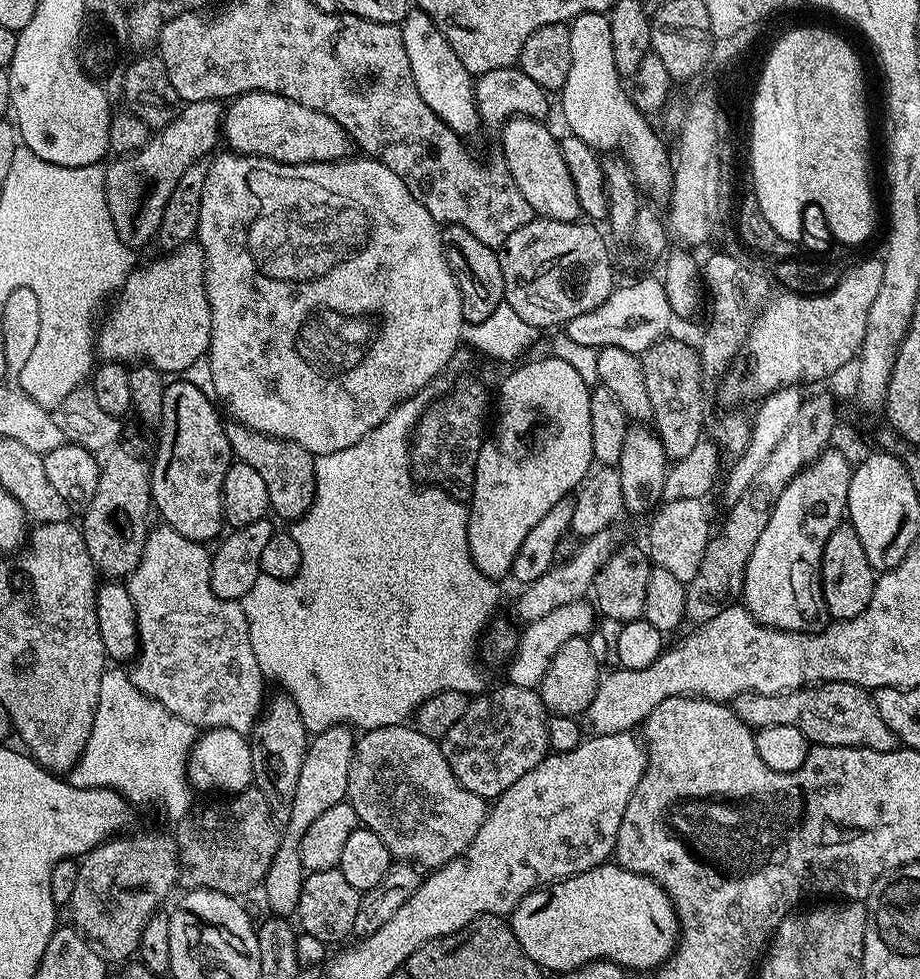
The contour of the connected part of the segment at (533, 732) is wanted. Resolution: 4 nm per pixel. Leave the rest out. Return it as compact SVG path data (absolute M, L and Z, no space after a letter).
M507 682L493 692L485 691L477 695L468 705L468 709L439 741L446 762L450 762L450 770L454 770L454 778L466 790L485 798L498 798L514 782L541 763L549 755L548 717L539 691Z

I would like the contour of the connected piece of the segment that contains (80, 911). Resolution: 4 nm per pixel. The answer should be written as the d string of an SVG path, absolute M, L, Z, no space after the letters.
M160 832L128 835L109 838L82 857L70 905L71 923L109 961L127 961L137 955L143 927L177 883L176 841L171 835L163 836Z

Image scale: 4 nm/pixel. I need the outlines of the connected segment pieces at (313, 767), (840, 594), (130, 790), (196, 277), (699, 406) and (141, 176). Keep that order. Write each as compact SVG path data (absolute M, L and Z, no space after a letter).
M335 724L315 733L308 741L302 758L302 771L298 773L298 786L294 786L290 814L282 828L280 844L274 854L268 872L262 881L264 896L268 899L271 910L276 914L295 913L298 898L302 894L306 875L300 857L300 839L306 830L310 830L310 822L318 818L318 814L330 810L330 806L345 803L348 795L348 775L352 752L356 749L357 737L352 736L353 729L343 724Z
M841 522L826 538L822 558L820 559L820 589L824 595L824 607L833 621L849 620L870 606L870 598L874 594L877 569L870 566L866 558L866 550L862 550L862 542L858 542L858 534L847 522Z
M123 667L104 669L94 726L80 760L71 768L71 782L79 788L114 788L133 806L139 806L144 795L153 792L168 811L170 821L177 822L190 807L186 773L188 755L198 729L138 690L131 675L120 668Z
M190 239L171 251L165 251L145 268L133 267L124 277L124 287L120 289L115 300L116 305L109 310L104 321L99 321L98 331L94 336L95 351L99 355L101 352L105 361L147 361L164 374L181 374L196 359L206 356L212 329L212 311L204 285L204 251L195 239Z
M660 338L643 349L640 361L642 374L646 374L646 394L650 394L650 420L656 436L662 442L662 450L670 462L689 454L702 439L704 428L704 392L700 389L702 365L695 347L680 340Z
M218 100L187 102L169 124L148 143L131 154L121 155L112 165L107 165L104 174L104 193L114 222L114 230L129 246L144 244L157 235L166 202L182 178L186 162L196 162L207 157L212 147L222 136L222 104Z

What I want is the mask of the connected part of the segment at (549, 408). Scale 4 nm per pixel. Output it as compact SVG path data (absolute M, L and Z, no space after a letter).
M547 356L538 360L528 360L527 363L514 369L502 382L499 390L498 390L498 410L494 412L494 420L496 416L496 429L491 429L490 435L485 439L484 445L480 448L480 453L478 454L478 458L476 459L476 476L472 479L472 483L470 485L470 491L472 491L472 504L469 503L467 505L468 510L468 545L470 546L470 554L474 558L474 562L476 563L476 568L482 570L484 574L487 576L491 576L493 578L501 578L500 576L507 577L512 570L512 563L514 562L514 554L518 554L518 546L522 546L522 542L526 539L526 534L530 534L530 529L534 527L535 523L539 521L546 514L546 510L550 510L550 506L554 506L557 501L565 499L573 490L580 487L580 483L584 480L584 475L588 473L589 468L593 467L594 461L592 459L592 447L590 446L590 398L589 394L591 392L591 387L582 380L580 374L576 372L568 362L564 362L564 360L557 358L555 356Z

